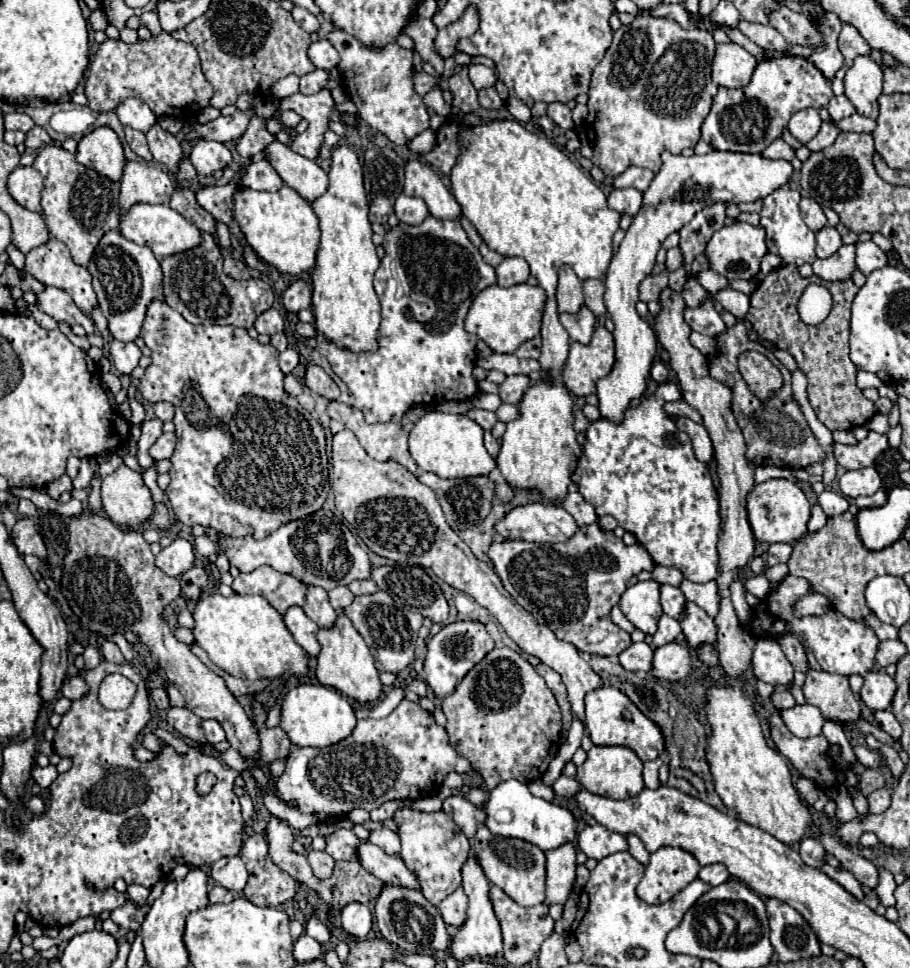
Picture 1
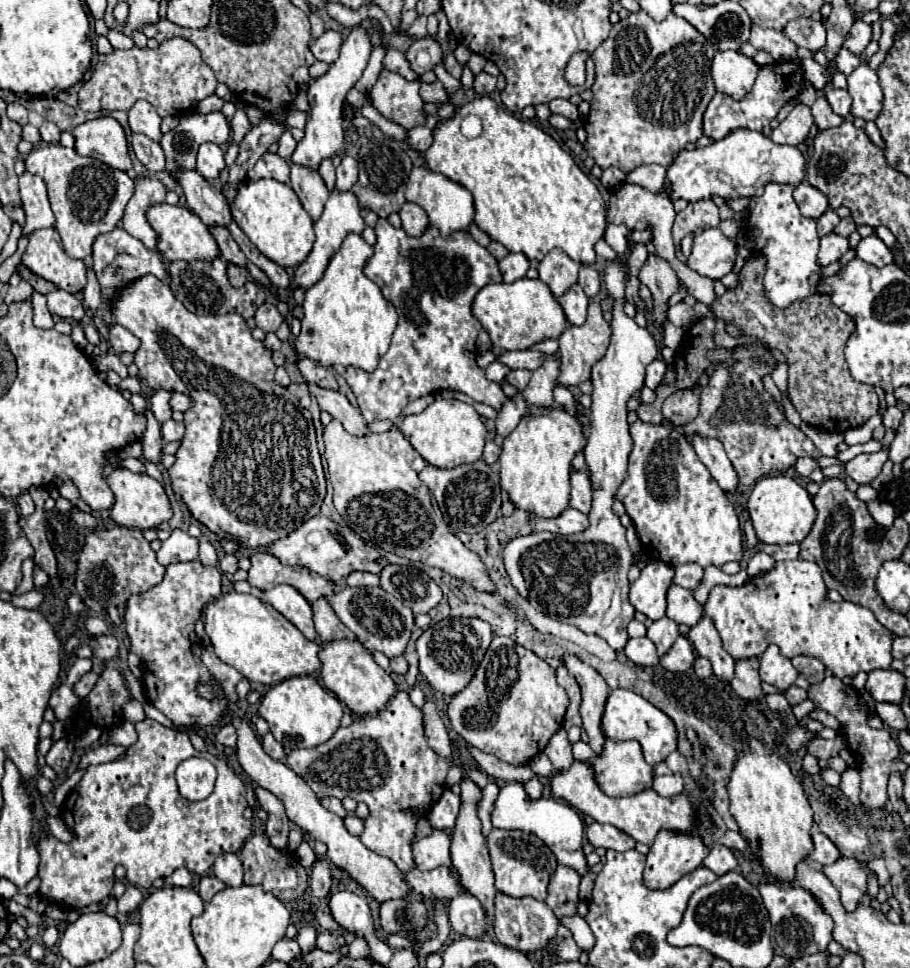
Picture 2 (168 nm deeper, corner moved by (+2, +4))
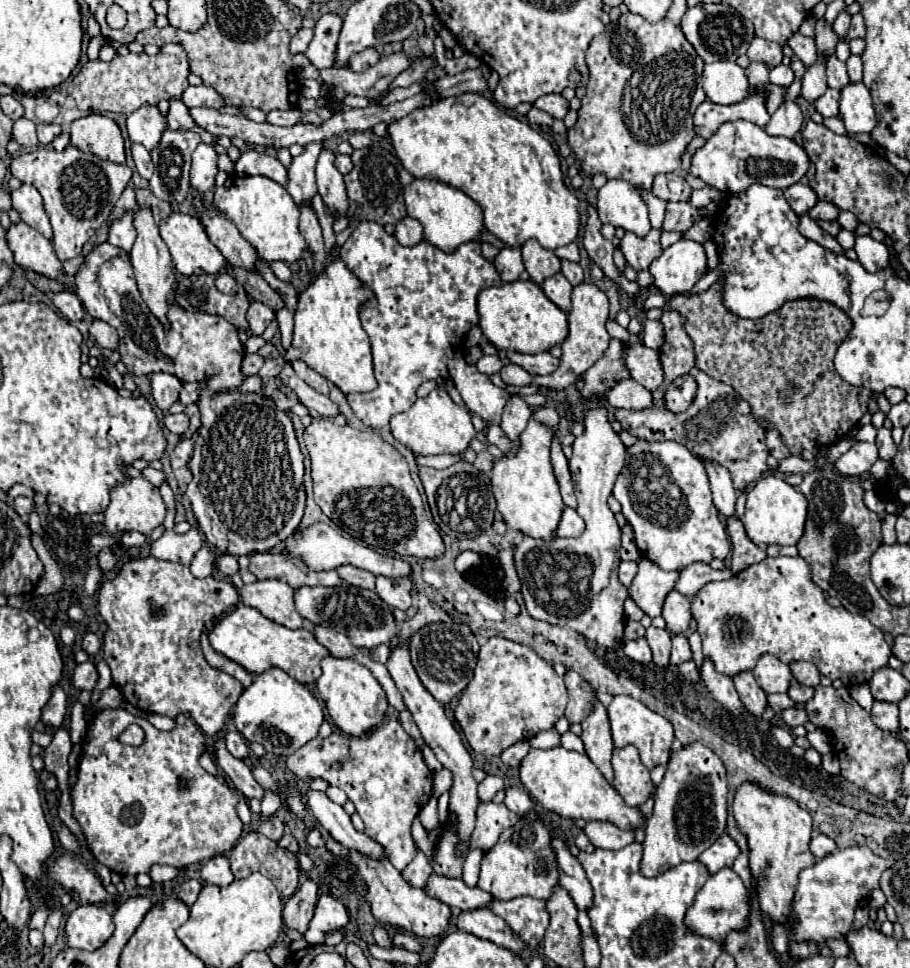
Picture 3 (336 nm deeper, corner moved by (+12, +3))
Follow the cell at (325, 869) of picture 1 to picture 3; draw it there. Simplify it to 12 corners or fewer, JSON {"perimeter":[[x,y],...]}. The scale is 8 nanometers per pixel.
{"perimeter":[[302,883],[284,905],[284,925],[308,931],[318,885]]}

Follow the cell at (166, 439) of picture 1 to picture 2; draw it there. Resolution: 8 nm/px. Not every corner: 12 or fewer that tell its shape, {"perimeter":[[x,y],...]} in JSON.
{"perimeter":[[166,420],[162,424],[164,442],[184,438],[184,422]]}

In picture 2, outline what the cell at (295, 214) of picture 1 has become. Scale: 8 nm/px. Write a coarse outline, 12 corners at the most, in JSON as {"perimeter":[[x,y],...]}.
{"perimeter":[[244,180],[232,214],[272,262],[302,264],[314,224],[288,184]]}

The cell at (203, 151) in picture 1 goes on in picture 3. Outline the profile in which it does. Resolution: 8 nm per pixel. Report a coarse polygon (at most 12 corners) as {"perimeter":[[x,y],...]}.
{"perimeter":[[200,143],[192,153],[190,183],[206,193],[214,187],[218,155]]}

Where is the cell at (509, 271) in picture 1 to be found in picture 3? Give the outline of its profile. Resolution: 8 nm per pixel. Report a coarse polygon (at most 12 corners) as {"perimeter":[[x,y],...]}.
{"perimeter":[[504,247],[494,259],[502,281],[524,271],[520,249]]}

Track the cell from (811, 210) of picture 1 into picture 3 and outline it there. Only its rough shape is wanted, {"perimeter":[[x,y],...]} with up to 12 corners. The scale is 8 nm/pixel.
{"perimeter":[[798,181],[784,189],[796,215],[808,213],[818,201],[816,193]]}

